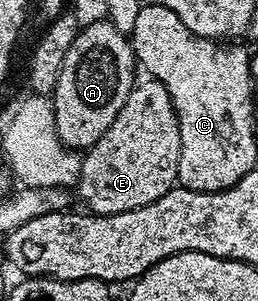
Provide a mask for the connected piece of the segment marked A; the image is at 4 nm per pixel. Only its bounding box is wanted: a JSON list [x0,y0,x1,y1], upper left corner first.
[51,22,135,152]

